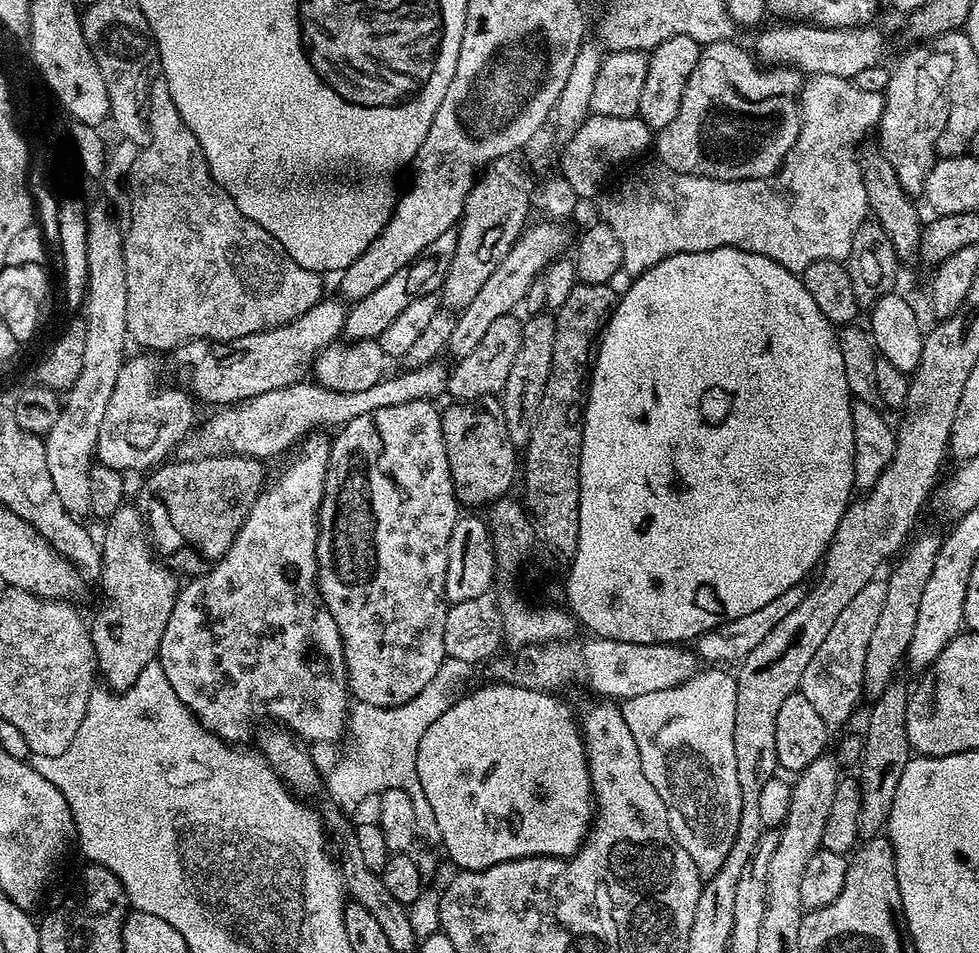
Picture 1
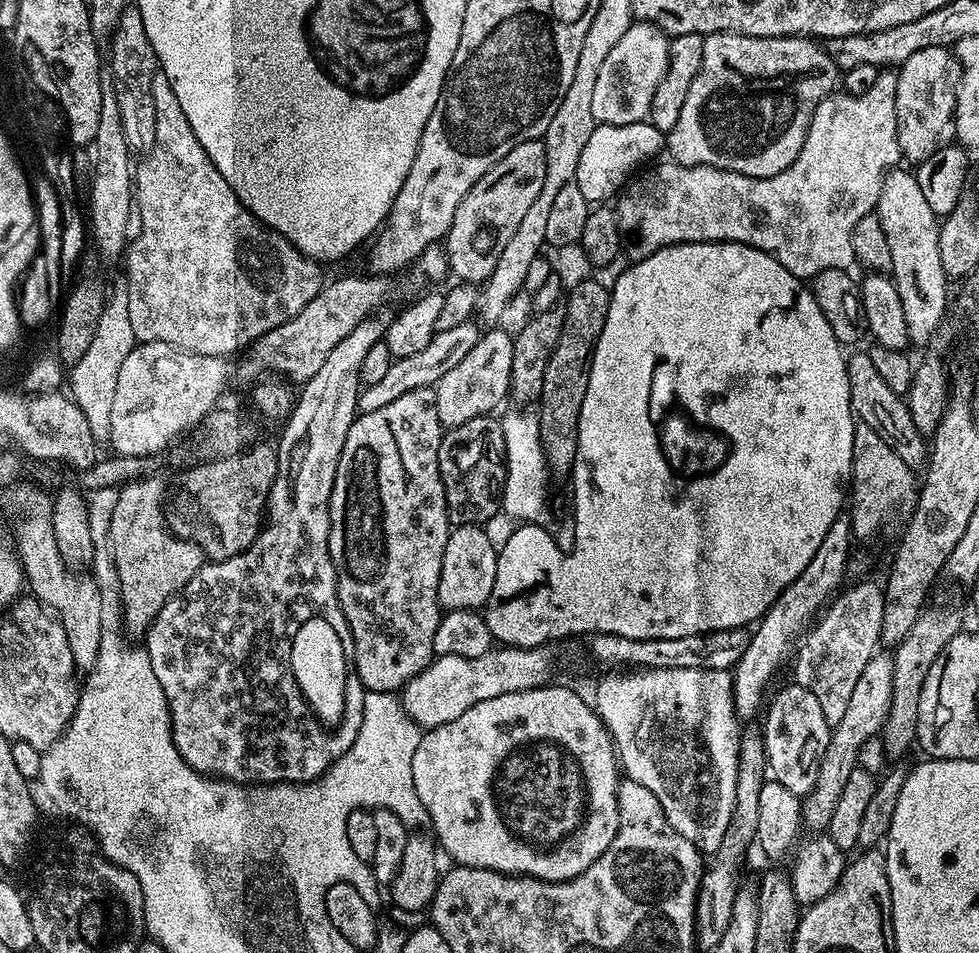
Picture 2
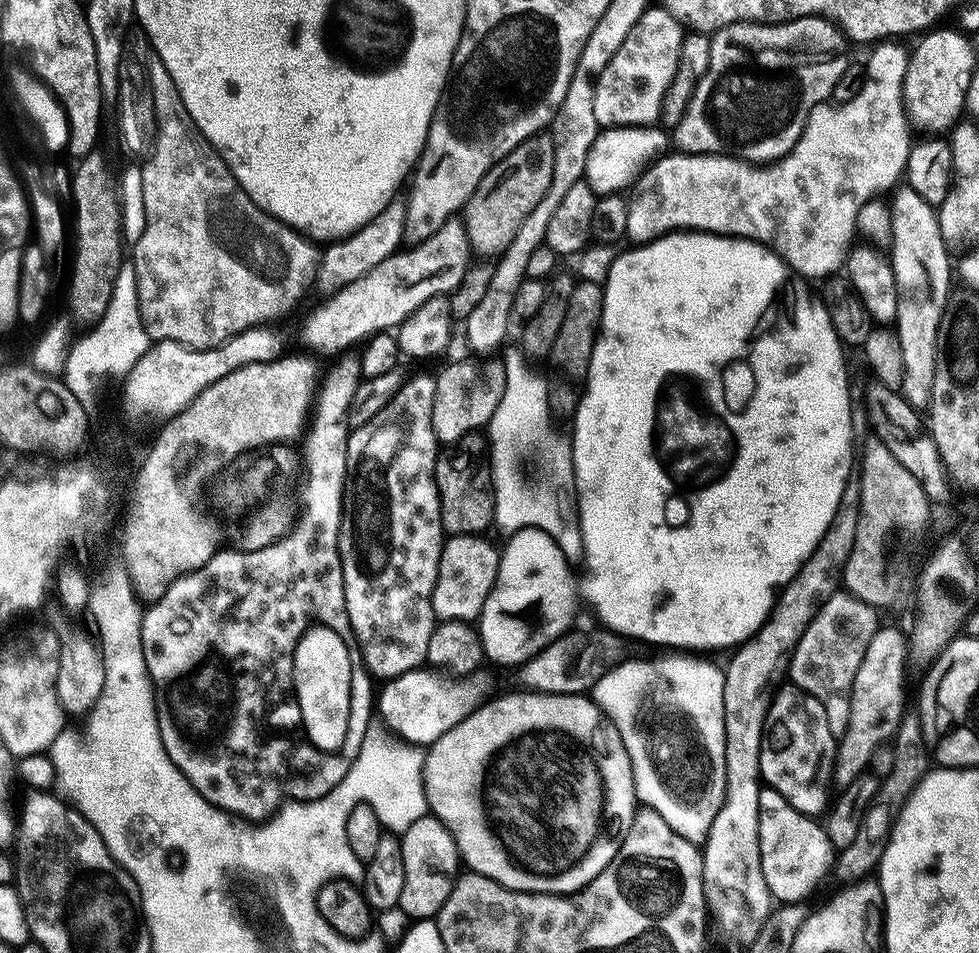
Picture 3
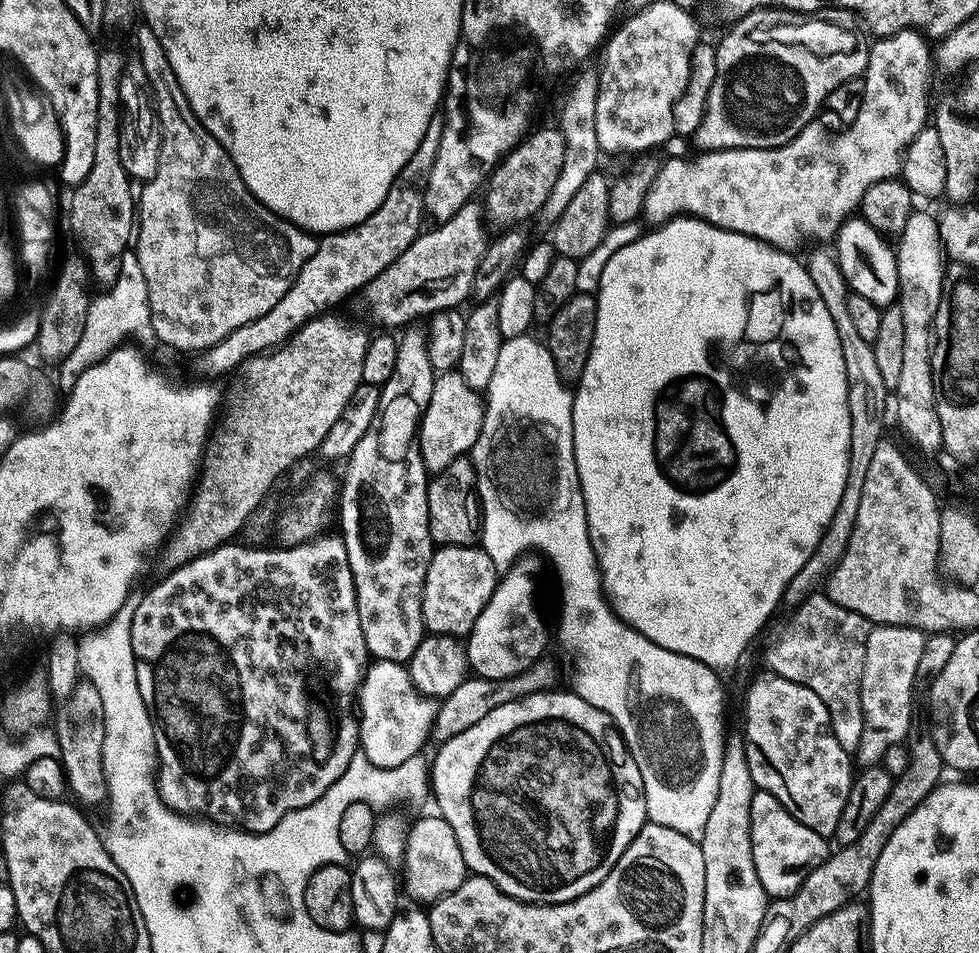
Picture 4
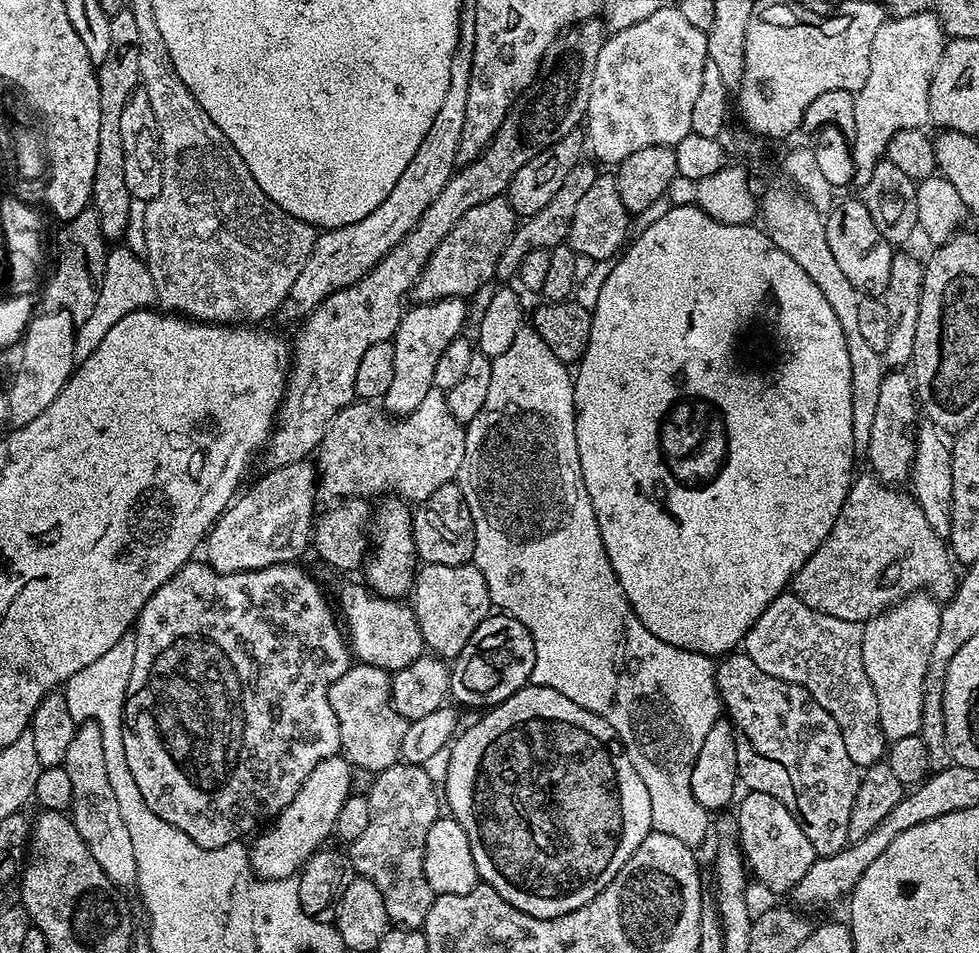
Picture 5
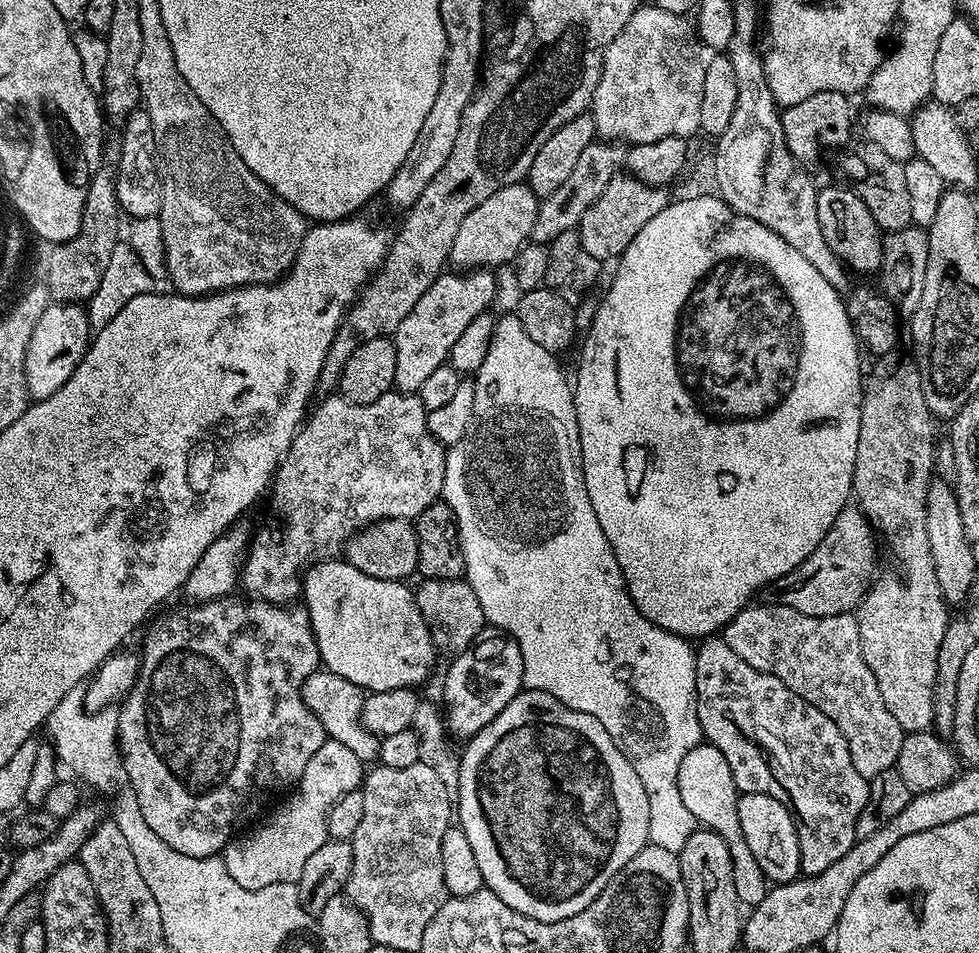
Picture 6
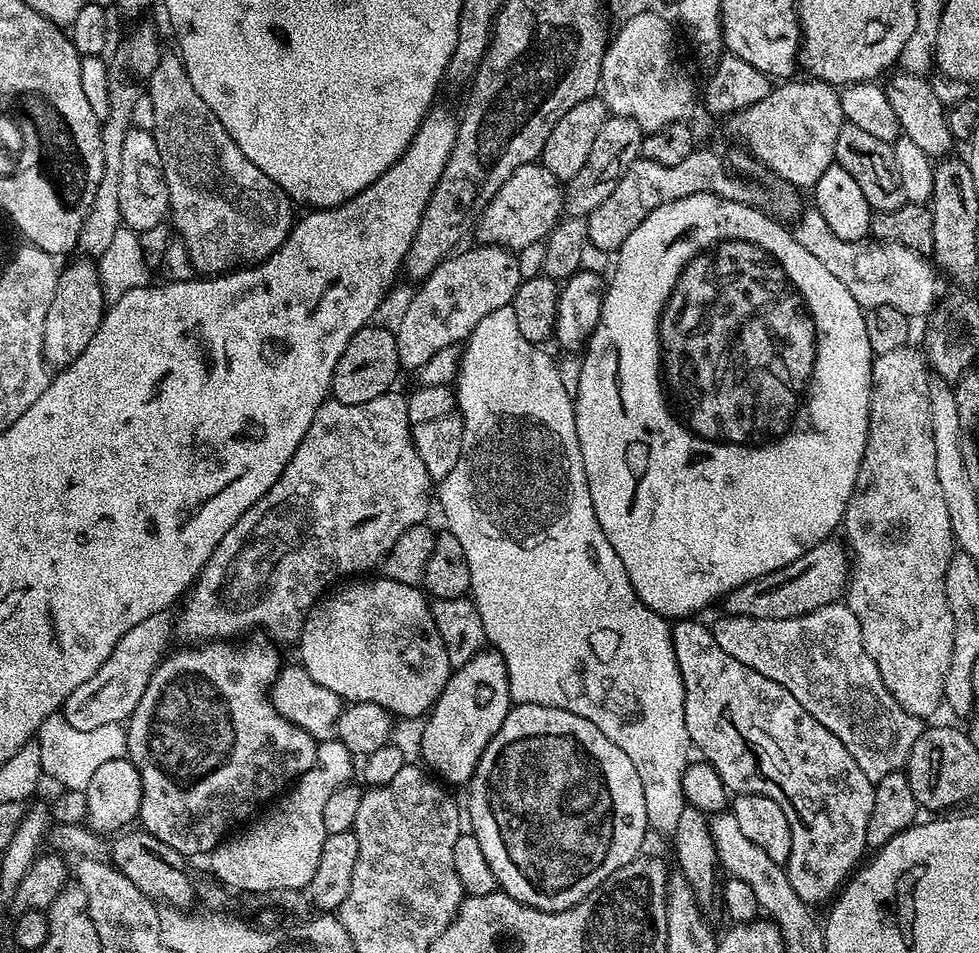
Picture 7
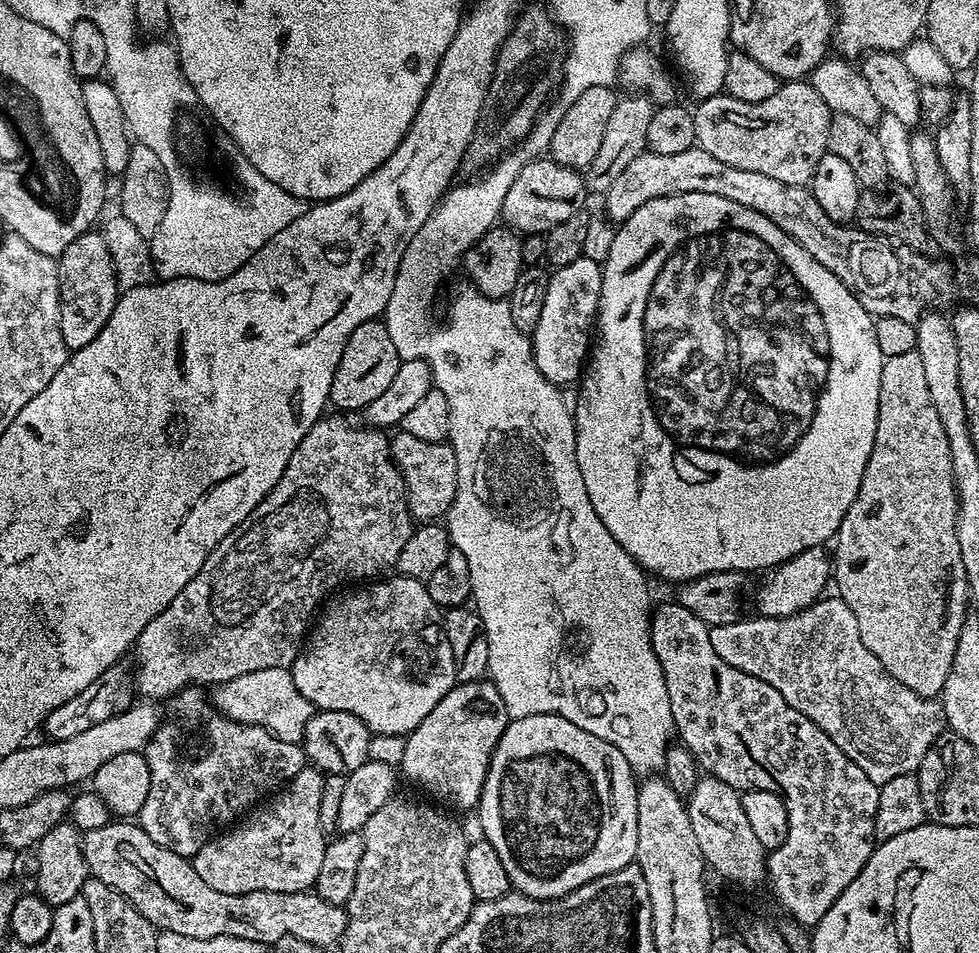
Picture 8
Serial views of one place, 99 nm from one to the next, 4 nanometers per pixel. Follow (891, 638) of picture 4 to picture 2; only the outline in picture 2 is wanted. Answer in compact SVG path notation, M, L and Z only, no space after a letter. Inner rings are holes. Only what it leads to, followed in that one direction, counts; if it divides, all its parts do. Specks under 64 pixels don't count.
M877 651L875 656L866 662L866 670L858 677L854 690L850 693L850 703L846 705L846 714L842 714L842 722L832 729L830 746L826 746L826 754L818 768L818 782L814 782L814 790L803 797L800 806L800 823L812 832L827 833L830 818L834 814L842 789L850 778L850 770L860 763L860 751L881 735L887 715L890 712L891 691L893 689L894 662L887 651Z

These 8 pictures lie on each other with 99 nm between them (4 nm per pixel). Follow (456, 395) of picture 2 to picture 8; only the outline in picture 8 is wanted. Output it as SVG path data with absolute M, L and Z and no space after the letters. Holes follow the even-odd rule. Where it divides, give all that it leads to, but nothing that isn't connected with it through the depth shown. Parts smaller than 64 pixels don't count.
M325 414L314 422L314 426L310 426L306 438L302 438L302 442L298 442L294 454L290 454L290 462L286 462L286 470L282 470L282 478L278 478L274 490L270 490L270 494L266 494L266 498L262 498L262 502L258 502L255 510L230 534L226 534L226 538L222 538L222 542L218 542L218 546L214 546L214 550L208 555L206 562L202 562L202 570L198 570L198 574L194 574L194 578L190 578L190 582L186 582L186 587L178 593L178 598L174 598L174 602L170 602L170 606L166 606L166 610L162 610L162 614L158 614L158 618L154 618L154 622L150 622L146 626L146 630L140 632L134 645L134 656L136 652L134 688L139 695L140 692L144 695L141 697L152 702L164 702L189 686L209 686L208 684L219 686L225 684L227 680L233 680L242 674L250 674L254 670L291 669L293 662L296 661L296 655L305 643L310 625L313 623L318 609L325 603L326 597L344 586L339 586L339 584L344 584L347 580L368 582L379 577L383 573L380 572L383 568L391 569L395 565L398 554L402 554L402 546L406 546L412 533L414 517L408 511L408 497L404 491L404 475L400 473L395 460L392 459L389 437L381 429L371 426L355 428L348 421L351 419L347 415L332 415L336 416Z

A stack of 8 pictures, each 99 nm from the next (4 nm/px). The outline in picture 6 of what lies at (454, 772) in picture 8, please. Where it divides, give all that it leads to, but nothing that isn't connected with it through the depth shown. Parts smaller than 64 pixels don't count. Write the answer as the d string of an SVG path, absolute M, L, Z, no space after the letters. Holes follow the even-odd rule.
M491 626L485 627L474 638L474 642L462 654L458 654L444 676L444 704L446 709L446 728L456 736L470 738L478 734L502 711L522 690L524 682L524 667L522 666L522 650L518 650L518 642L512 639L507 632L501 632Z

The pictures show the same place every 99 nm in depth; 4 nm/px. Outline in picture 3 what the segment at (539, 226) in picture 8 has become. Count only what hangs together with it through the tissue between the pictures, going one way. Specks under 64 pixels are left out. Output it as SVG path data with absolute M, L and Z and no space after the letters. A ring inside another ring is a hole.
M463 219L447 220L421 244L397 250L390 258L378 262L374 270L362 274L358 282L350 282L350 286L325 299L324 305L304 322L305 342L320 352L340 352L351 344L367 341L377 332L399 329L407 316L412 316L435 296L447 297L455 292L473 256Z

